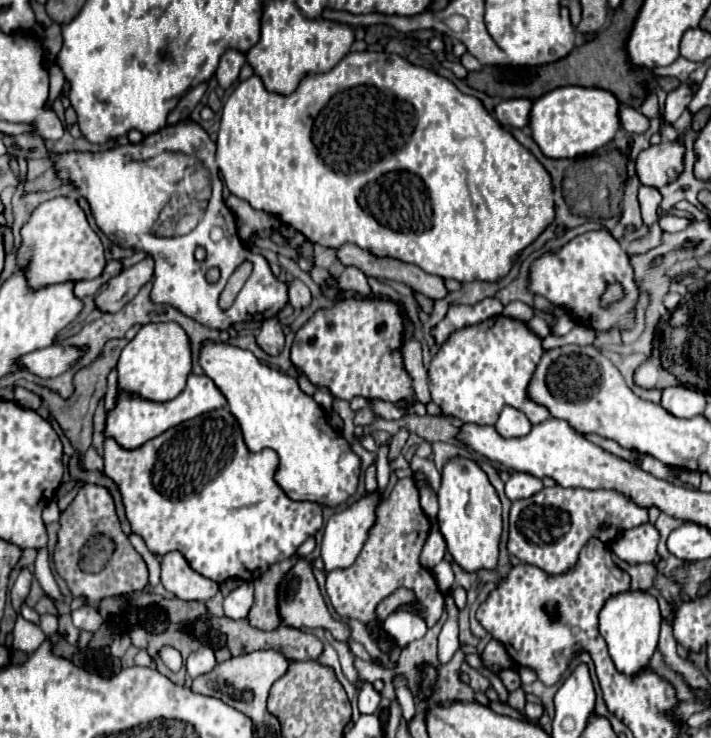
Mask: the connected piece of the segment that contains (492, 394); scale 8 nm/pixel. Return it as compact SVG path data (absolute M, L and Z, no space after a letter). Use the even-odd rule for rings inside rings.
M494 316L482 324L462 328L440 346L432 358L428 376L432 382L432 402L436 402L444 414L456 416L462 422L472 424L494 424L506 400L522 410L532 424L542 424L550 418L546 408L534 404L526 396L526 386L532 372L544 354L540 338L528 330L520 320Z

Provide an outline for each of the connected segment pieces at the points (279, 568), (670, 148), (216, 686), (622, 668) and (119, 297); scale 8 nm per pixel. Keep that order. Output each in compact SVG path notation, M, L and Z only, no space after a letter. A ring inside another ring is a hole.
M296 556L282 560L274 566L270 566L256 582L254 582L254 590L256 590L256 600L254 606L248 614L250 626L258 628L258 630L274 630L280 620L278 620L278 608L276 608L276 590L278 584L282 580L282 576L296 564Z
M664 140L648 150L640 152L636 160L636 172L642 184L662 188L674 182L684 170L684 142L682 140Z
M256 650L244 656L234 656L222 664L216 664L212 672L198 676L192 682L192 690L204 696L220 698L224 704L230 704L238 712L254 716L258 712L266 712L266 700L270 688L276 680L280 680L290 670L290 658L286 658L278 650Z
M626 590L606 600L606 604L600 610L600 634L608 644L610 656L618 672L636 674L650 662L658 644L660 622L662 616L658 608L658 600L644 590Z
M146 256L142 262L122 270L122 274L110 280L106 288L102 288L100 294L96 296L96 306L102 312L116 312L118 308L126 306L138 294L138 290L152 280L152 276L154 276L154 258Z

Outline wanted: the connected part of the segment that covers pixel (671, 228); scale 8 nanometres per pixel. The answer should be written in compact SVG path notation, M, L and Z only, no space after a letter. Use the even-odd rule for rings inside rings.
M674 215L661 216L659 218L659 225L662 230L670 233L678 232L679 230L686 228L691 223L692 222L686 218L678 218Z

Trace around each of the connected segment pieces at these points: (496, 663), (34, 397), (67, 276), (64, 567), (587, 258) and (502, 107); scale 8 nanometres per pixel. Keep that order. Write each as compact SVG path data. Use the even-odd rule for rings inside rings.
M490 640L490 644L484 648L484 652L480 654L484 664L490 670L498 670L498 668L510 668L512 660L510 656L506 656L506 650L502 648L502 644L498 640Z
M16 388L14 400L16 400L22 408L28 408L28 410L38 410L38 406L40 406L40 402L42 402L38 394L28 392L28 390L24 390L24 388Z
M58 196L40 204L22 228L22 246L18 258L28 262L26 278L32 288L42 288L56 282L78 282L98 278L106 258L98 234L90 228L88 218L74 198Z
M92 484L82 486L74 502L60 516L54 564L58 574L66 580L72 596L84 596L90 606L98 604L102 598L130 594L148 586L146 564L132 548L128 536L120 530L110 492Z
M594 230L586 232L578 238L574 238L570 244L566 244L560 254L546 254L544 258L536 260L532 264L532 274L530 274L530 290L534 294L546 296L552 304L560 304L570 310L572 318L576 322L588 324L594 330L610 330L612 326L632 326L632 314L630 310L634 308L638 300L638 290L634 286L634 272L630 266L630 260L622 246L610 236L606 230ZM620 282L624 286L624 298L616 300L612 308L602 306L602 294L606 286Z
M514 98L514 100L502 100L494 108L494 116L502 126L512 128L526 128L528 124L528 112L530 112L532 100L528 98Z

